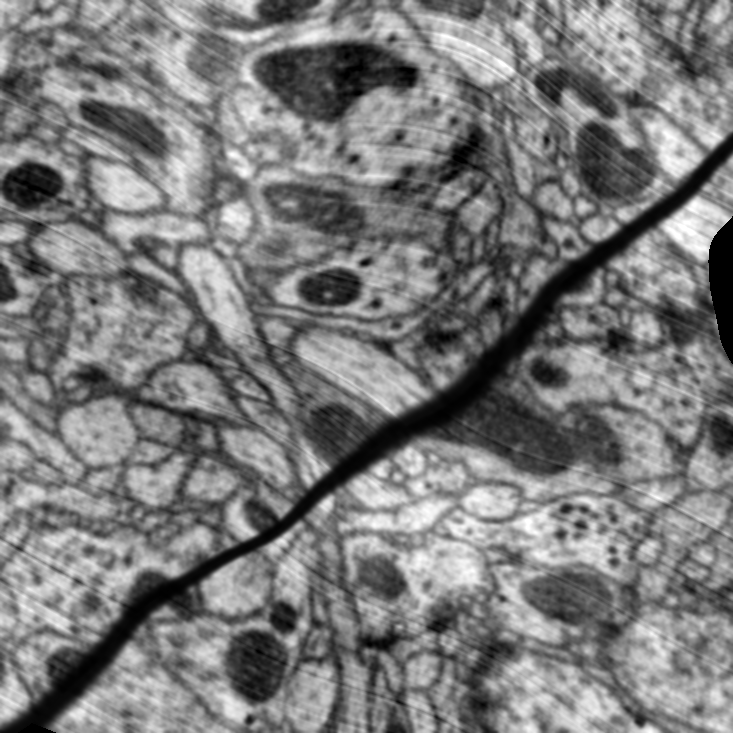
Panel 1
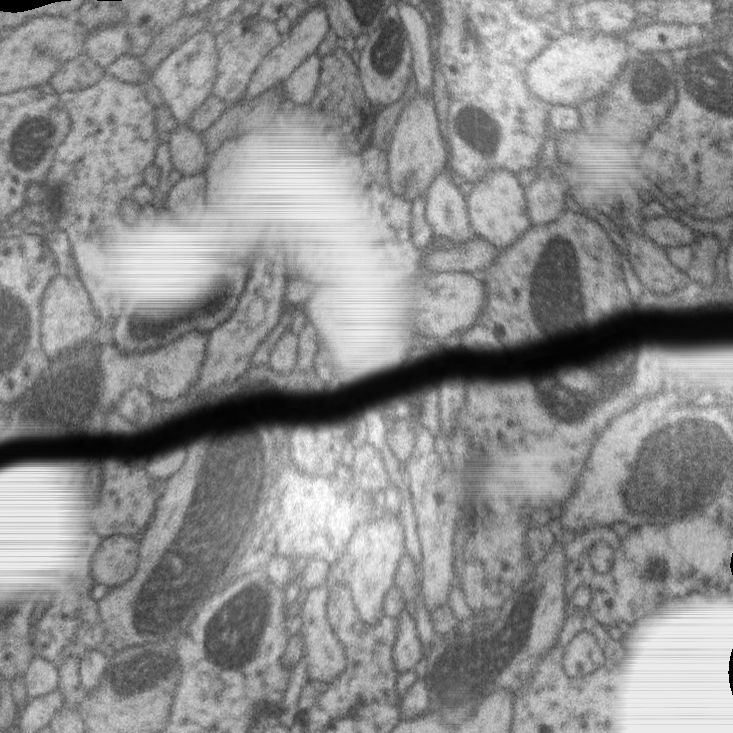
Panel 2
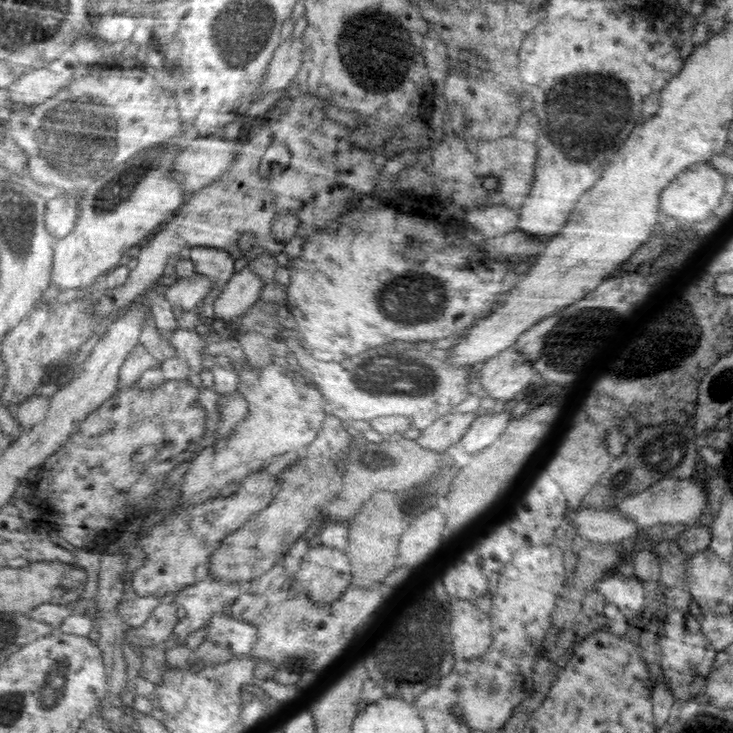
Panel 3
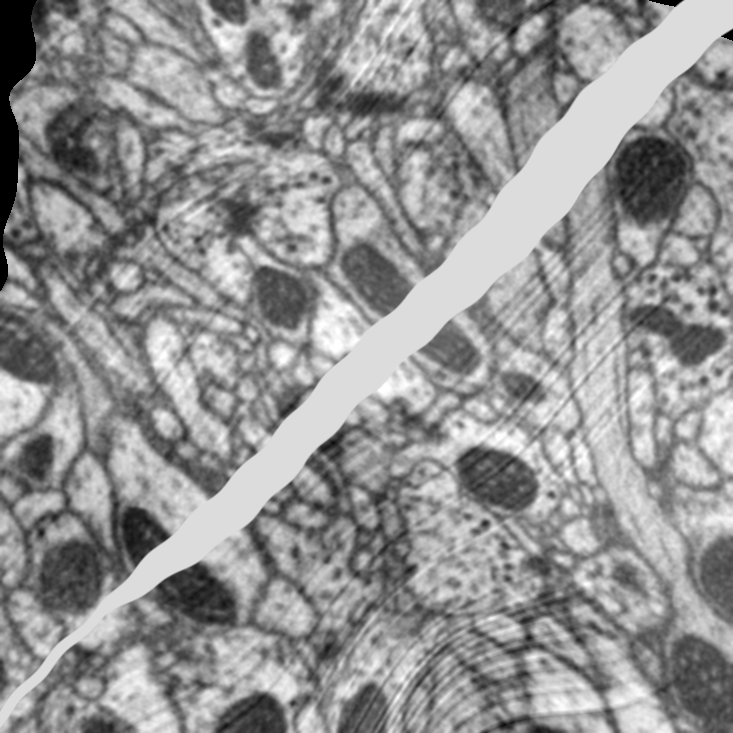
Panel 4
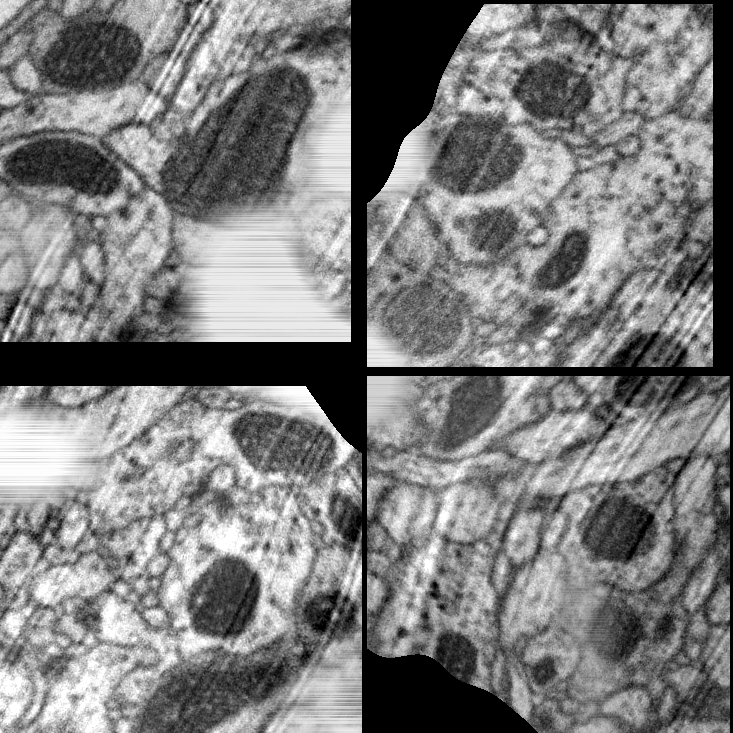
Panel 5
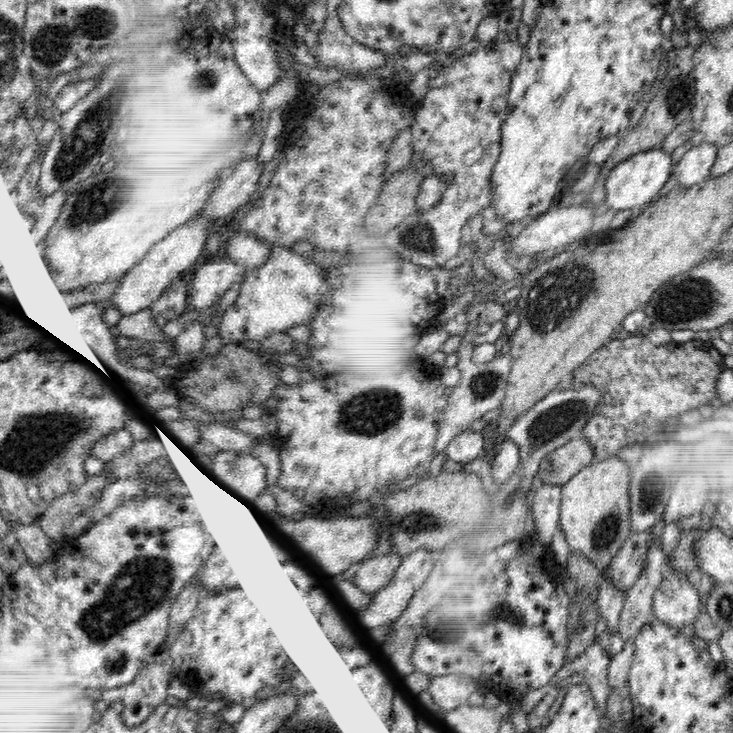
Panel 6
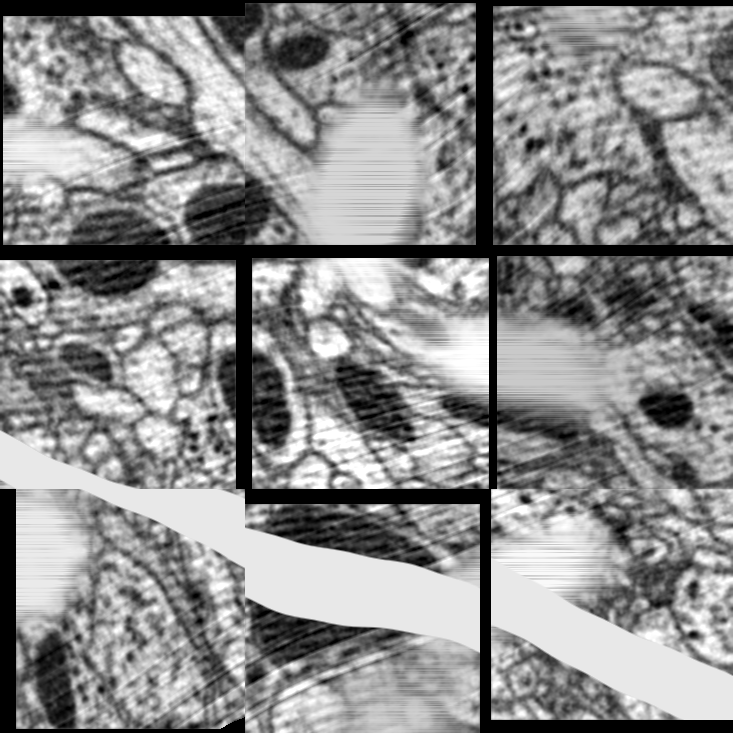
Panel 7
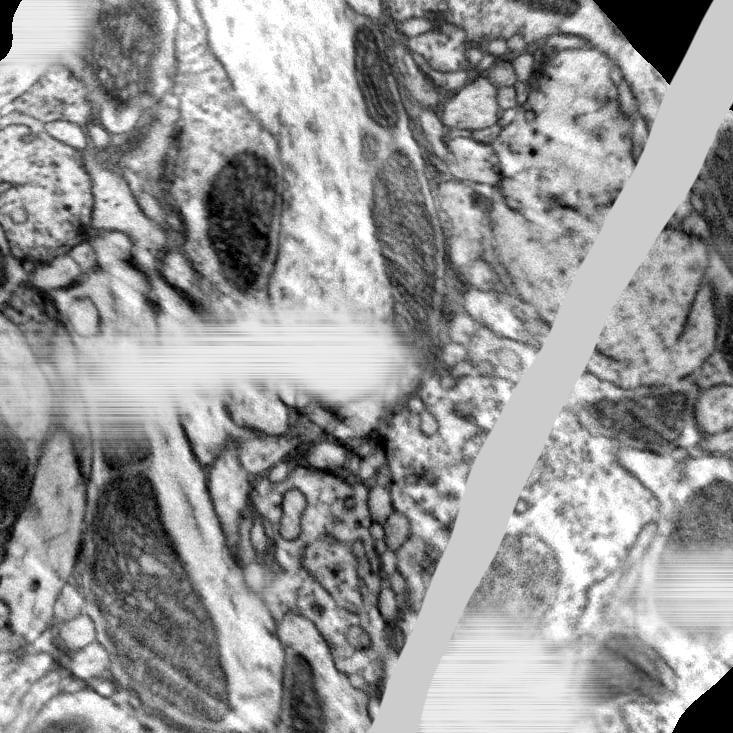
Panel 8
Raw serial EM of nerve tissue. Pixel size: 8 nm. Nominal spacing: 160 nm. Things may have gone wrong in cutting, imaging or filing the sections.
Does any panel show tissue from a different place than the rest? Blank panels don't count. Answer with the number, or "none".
8

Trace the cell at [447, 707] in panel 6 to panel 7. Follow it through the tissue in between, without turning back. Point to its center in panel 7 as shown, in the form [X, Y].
[250, 508]

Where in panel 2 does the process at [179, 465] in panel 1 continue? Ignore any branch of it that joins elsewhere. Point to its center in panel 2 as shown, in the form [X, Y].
[187, 201]

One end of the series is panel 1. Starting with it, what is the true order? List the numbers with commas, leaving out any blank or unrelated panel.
1, 2, 5, 7, 3, 4, 6

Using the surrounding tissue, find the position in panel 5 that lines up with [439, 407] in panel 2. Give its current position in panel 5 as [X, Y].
[680, 262]

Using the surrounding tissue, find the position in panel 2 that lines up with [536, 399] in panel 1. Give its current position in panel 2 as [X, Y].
[218, 614]

